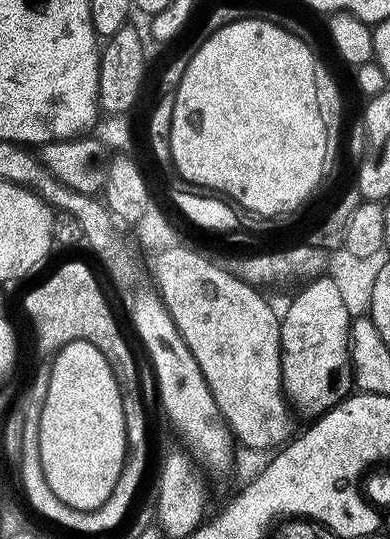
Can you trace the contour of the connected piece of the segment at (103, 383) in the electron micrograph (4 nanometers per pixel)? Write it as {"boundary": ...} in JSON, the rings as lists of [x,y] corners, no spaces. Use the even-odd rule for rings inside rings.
{"boundary":[[[74,340],[54,353],[55,360],[49,367],[45,406],[41,410],[39,445],[41,466],[53,494],[69,507],[91,512],[107,501],[127,459],[127,428],[123,417],[122,396],[105,354],[84,340]]]}

